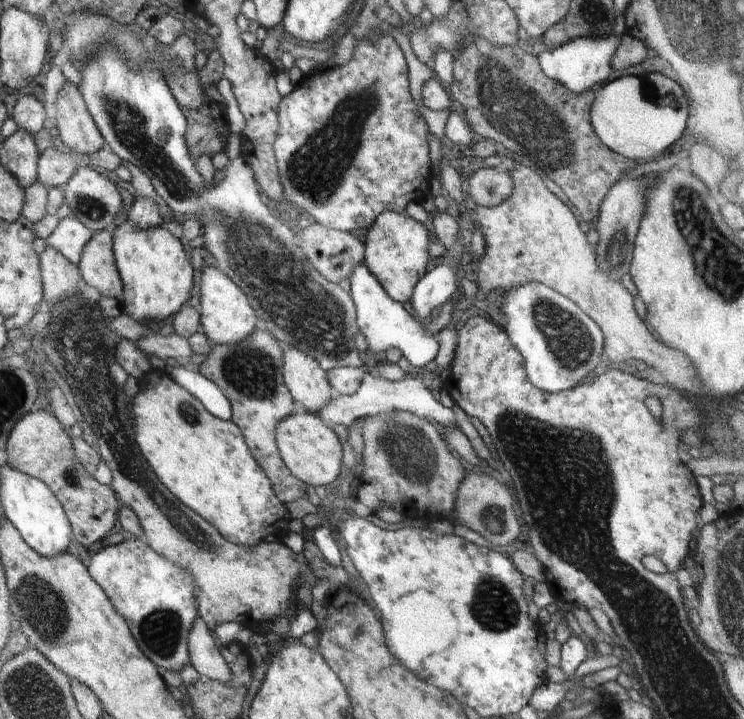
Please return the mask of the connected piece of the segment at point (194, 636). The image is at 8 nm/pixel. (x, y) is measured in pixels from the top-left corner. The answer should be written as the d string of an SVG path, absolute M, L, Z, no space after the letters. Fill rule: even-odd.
M198 615L189 632L190 663L201 675L207 676L210 680L230 684L232 680L230 667L219 647L215 635Z

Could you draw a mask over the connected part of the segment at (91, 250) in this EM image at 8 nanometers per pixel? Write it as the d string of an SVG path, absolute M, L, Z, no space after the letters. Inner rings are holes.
M112 231L93 233L83 248L78 267L85 284L94 286L105 297L121 298L123 282L115 261Z

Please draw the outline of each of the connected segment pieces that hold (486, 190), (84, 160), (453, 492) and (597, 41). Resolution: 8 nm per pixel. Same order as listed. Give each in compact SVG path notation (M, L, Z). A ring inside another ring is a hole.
M482 167L472 176L464 178L468 184L470 198L477 205L493 207L504 202L513 191L513 180L507 170L495 167Z
M56 148L44 150L37 162L37 180L46 188L66 186L73 172L81 166L91 166L92 158L87 154L64 153Z
M396 411L364 417L362 435L364 440L364 470L358 493L354 494L370 510L395 508L411 518L426 518L435 524L448 526L455 515L457 490L460 482L467 479L468 467L446 444L441 428L406 411Z
M614 32L599 37L574 37L559 47L547 48L539 45L534 52L546 76L567 86L573 93L581 93L594 84L602 84L612 74L611 60L621 38L622 36L615 35Z

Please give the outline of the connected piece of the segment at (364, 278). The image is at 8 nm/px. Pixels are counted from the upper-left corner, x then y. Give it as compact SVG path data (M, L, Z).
M358 263L354 266L349 280L351 282L349 292L357 312L357 325L366 337L368 352L374 354L384 352L388 348L399 348L410 366L414 368L424 368L428 362L435 360L439 347L436 335L431 337L425 333L423 322L412 317L401 302L394 300L386 292L375 274L368 270L366 263Z

